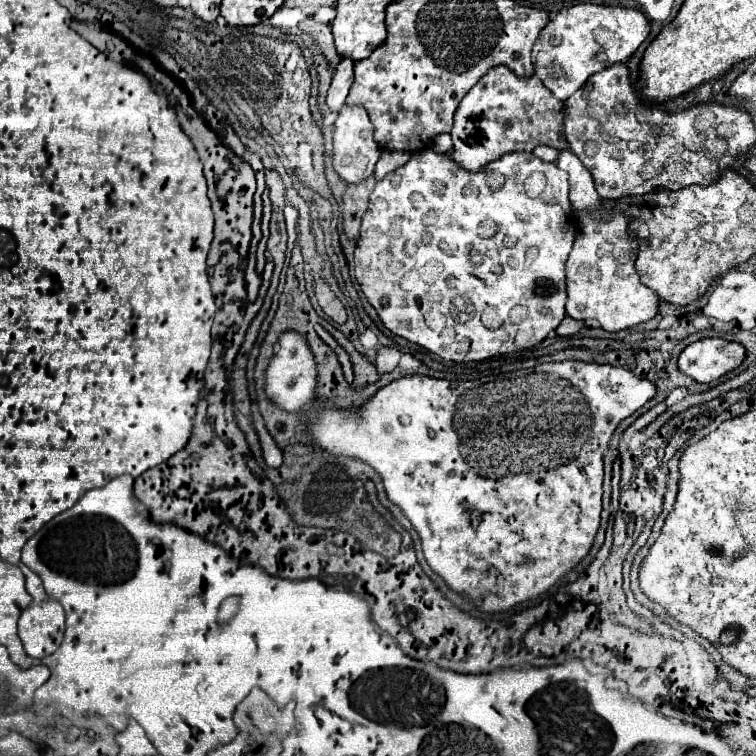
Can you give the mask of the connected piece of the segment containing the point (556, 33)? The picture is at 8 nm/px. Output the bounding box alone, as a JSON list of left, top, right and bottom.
[532,3,650,101]

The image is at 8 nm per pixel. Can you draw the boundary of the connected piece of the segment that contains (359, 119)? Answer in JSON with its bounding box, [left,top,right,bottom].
[332,105,380,183]

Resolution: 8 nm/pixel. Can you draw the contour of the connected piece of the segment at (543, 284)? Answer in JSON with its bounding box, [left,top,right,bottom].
[354,149,576,363]

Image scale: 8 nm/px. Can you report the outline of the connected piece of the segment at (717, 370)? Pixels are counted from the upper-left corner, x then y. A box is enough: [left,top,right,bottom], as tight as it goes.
[678,339,744,383]

